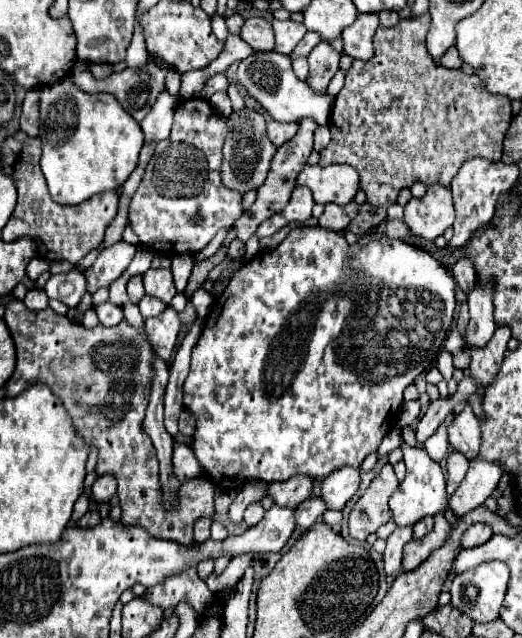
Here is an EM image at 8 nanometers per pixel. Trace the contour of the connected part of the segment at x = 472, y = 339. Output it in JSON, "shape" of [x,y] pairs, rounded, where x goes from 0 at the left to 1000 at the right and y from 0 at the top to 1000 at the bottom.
{"shape":[[[944,445],[910,448],[898,461],[898,511],[891,517],[895,542],[925,545],[941,533],[948,520],[944,505]]]}

